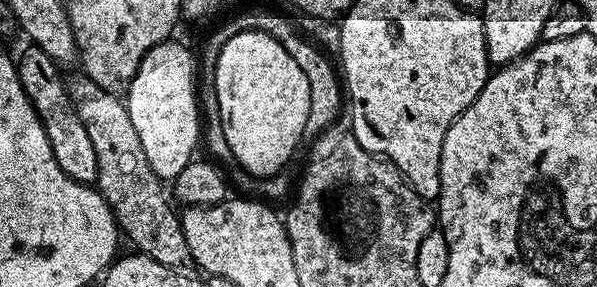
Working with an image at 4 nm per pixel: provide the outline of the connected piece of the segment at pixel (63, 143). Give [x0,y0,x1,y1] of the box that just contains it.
[18,45,98,184]

